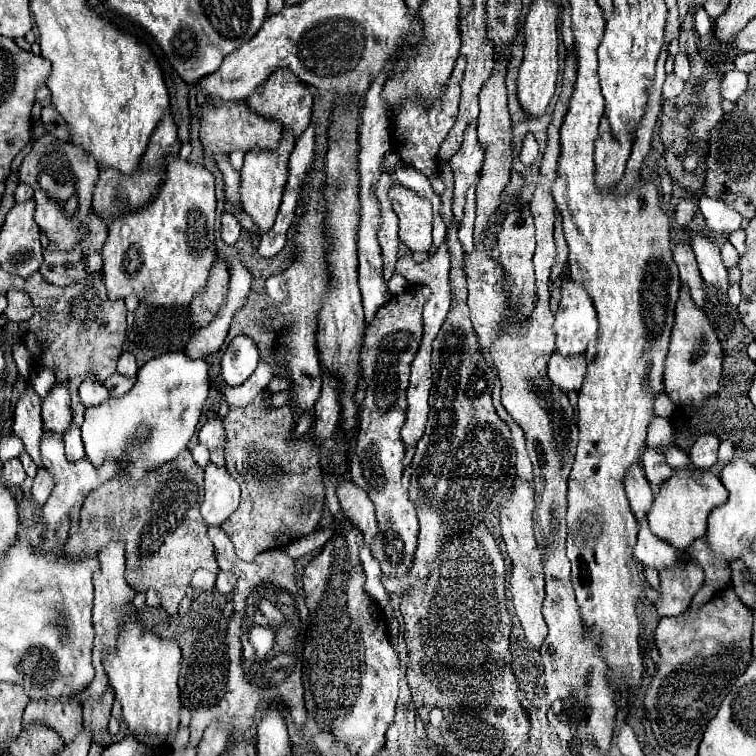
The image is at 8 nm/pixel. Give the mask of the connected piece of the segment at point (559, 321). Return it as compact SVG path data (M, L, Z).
M571 279L563 281L563 295L561 295L561 303L559 309L555 313L555 323L553 323L553 333L555 333L555 347L557 353L561 353L563 357L573 357L573 355L583 355L587 345L591 341L595 341L597 337L597 313L593 309L591 297L585 293L585 289L577 283L573 283Z

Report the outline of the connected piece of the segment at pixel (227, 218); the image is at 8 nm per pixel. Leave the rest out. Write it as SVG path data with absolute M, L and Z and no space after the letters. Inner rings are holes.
M225 211L223 217L221 217L221 237L223 237L223 241L227 245L233 245L233 243L237 243L239 235L241 235L241 227L239 227L237 219L231 213Z

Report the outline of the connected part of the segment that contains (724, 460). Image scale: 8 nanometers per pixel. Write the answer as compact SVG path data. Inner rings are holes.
M721 441L721 445L719 445L719 463L727 465L733 459L733 455L735 455L733 443L731 441Z

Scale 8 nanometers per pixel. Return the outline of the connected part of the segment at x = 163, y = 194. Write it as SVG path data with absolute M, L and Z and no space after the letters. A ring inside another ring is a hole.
M171 155L167 159L165 181L159 187L155 199L133 211L131 215L123 215L109 225L109 237L103 247L103 283L107 287L107 297L111 301L125 299L131 293L145 305L173 309L173 307L189 307L197 293L203 293L207 285L209 271L217 259L215 253L215 177L209 169L191 165L179 155Z

